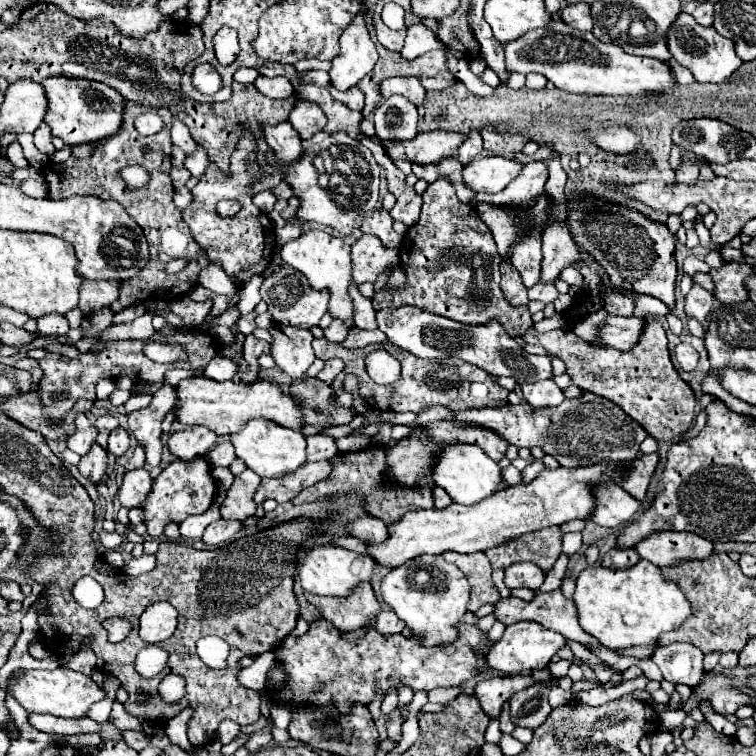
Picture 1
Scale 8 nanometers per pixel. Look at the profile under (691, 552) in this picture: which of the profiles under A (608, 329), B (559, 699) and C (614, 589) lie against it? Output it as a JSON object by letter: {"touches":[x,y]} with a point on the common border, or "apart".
{"A":"apart","B":"apart","C":{"touches":[651,562]}}

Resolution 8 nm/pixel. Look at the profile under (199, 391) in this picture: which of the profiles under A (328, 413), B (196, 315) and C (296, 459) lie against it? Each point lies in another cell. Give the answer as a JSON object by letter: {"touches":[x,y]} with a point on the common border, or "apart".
{"A":{"touches":[299,405]},"B":"apart","C":{"touches":[269,420]}}

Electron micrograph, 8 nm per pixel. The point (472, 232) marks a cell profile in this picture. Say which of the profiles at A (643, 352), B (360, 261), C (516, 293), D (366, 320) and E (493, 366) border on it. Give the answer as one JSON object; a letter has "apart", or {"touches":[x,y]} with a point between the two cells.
{"A":{"touches":[527,330]},"B":{"touches":[399,257]},"C":{"touches":[503,291]},"D":{"touches":[373,305]},"E":{"touches":[451,318]}}

